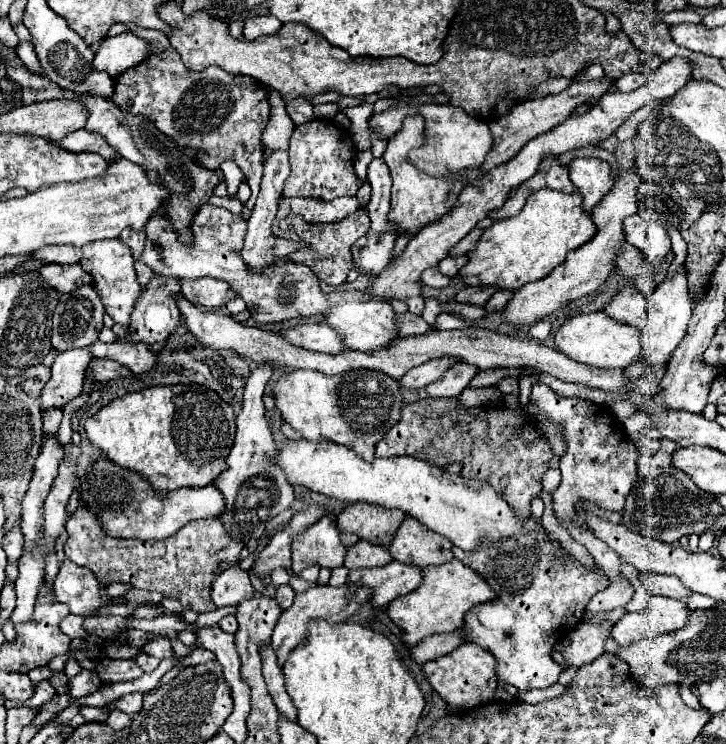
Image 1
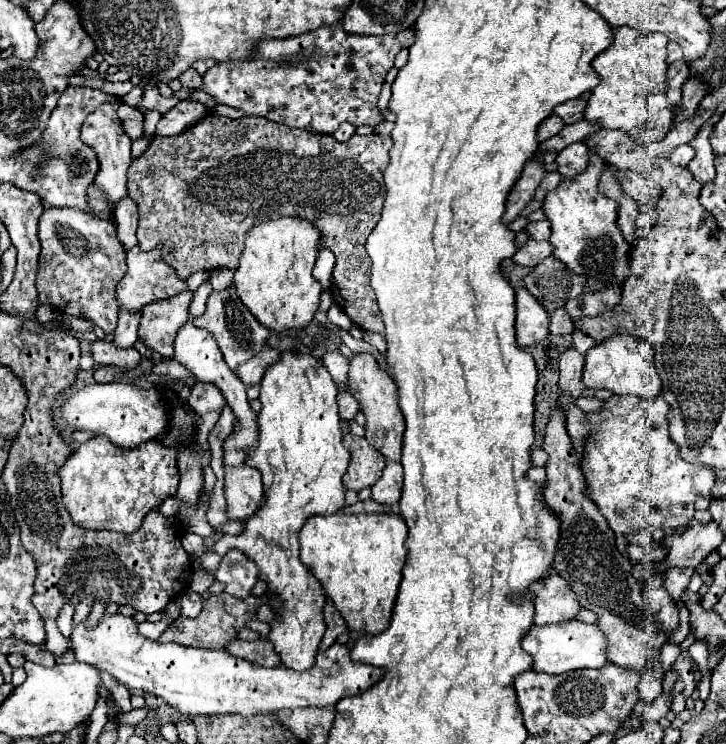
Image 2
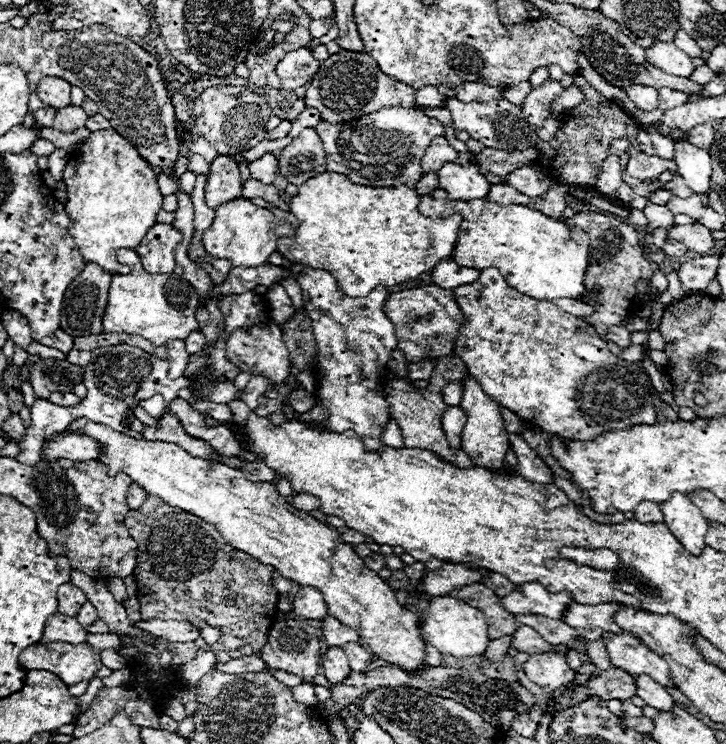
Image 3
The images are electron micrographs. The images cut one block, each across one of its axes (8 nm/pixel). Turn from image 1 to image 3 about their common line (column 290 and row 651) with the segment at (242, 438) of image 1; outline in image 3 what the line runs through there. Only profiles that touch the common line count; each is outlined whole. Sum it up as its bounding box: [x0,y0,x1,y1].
[484,636,510,662]

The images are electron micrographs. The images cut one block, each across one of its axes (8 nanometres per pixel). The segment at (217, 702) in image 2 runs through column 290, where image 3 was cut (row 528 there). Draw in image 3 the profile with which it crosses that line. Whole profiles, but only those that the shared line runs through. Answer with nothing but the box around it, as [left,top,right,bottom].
[660,492,708,556]

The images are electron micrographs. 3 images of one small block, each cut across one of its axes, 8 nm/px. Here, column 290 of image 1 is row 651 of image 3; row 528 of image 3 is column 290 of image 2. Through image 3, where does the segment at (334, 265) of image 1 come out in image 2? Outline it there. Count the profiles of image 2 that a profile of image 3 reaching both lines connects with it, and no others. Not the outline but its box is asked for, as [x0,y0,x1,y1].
[128,114,392,332]

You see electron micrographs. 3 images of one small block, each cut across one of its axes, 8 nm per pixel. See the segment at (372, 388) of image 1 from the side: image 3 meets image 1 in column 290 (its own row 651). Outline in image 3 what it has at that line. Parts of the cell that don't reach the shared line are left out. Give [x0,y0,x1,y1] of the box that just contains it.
[80,422,426,672]

